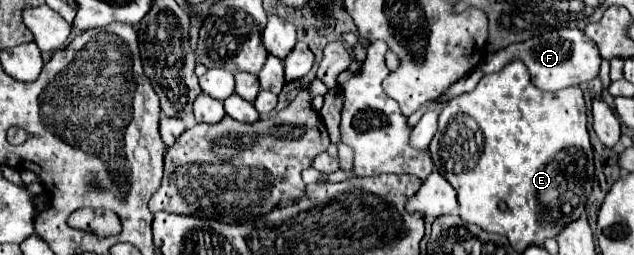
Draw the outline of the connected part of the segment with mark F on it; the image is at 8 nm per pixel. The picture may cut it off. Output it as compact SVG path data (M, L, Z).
M556 29L556 31L550 31L546 35L538 35L534 39L524 41L524 43L514 43L514 45L508 45L506 49L502 49L502 51L486 55L482 59L480 69L484 73L500 71L514 57L520 59L528 67L534 85L540 87L542 91L558 91L558 89L564 89L564 87L588 83L598 75L600 63L602 63L598 45L594 41L586 39L584 31L580 31L580 29Z

